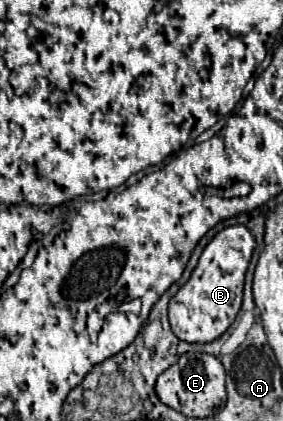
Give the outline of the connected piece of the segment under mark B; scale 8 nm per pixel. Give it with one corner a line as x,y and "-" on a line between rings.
243,225
225,227
211,239
211,243
203,249
189,281
169,303
171,329
179,339
187,343
211,343
231,327
241,309
243,281
253,249
255,239

